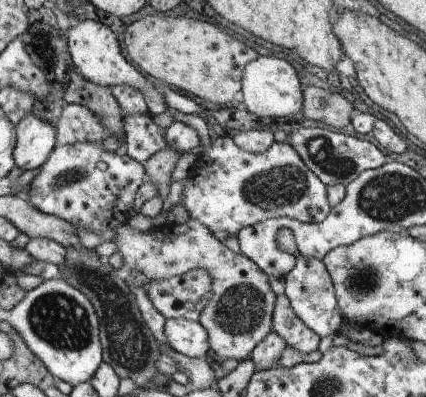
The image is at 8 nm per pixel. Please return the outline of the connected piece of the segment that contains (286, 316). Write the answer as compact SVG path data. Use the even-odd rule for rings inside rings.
M279 294L275 313L273 313L272 329L277 332L288 345L301 353L311 353L318 349L320 338L317 333L313 333L297 315L291 307L286 294Z

